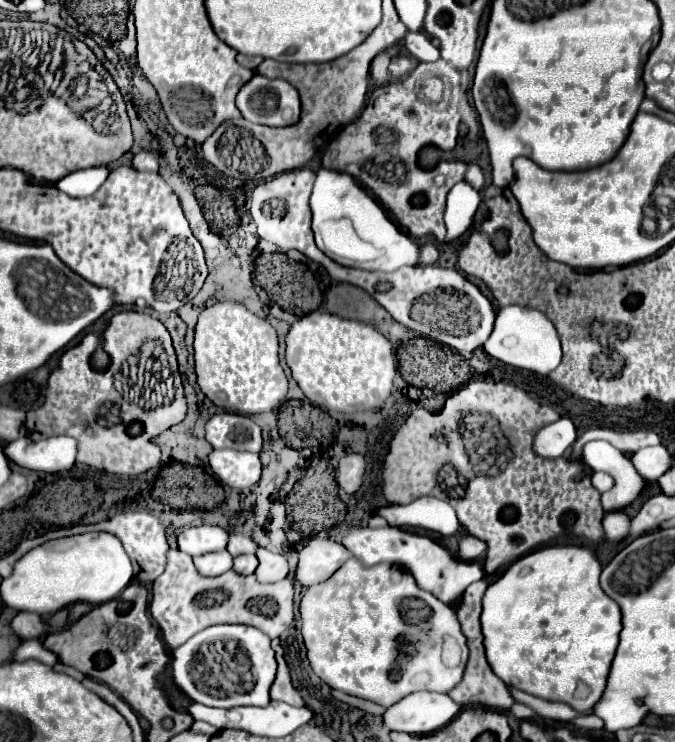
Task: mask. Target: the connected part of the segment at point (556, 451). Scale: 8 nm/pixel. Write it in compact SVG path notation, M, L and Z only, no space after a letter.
M560 418L544 426L534 440L534 452L544 458L558 458L568 452L576 440L576 428L570 418Z

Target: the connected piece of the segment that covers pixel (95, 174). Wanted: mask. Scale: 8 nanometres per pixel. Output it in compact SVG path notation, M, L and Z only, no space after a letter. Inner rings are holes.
M100 166L100 168L86 168L86 170L78 170L78 172L72 172L68 176L64 176L62 180L58 180L58 188L68 194L68 196L74 196L74 198L82 198L82 196L90 196L94 194L102 184L104 180L108 178L108 168Z

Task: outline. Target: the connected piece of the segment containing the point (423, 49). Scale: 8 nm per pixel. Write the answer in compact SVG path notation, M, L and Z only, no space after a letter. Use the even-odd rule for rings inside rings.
M406 32L404 40L406 40L406 50L420 62L436 62L440 58L438 48L430 44L430 38L424 32Z

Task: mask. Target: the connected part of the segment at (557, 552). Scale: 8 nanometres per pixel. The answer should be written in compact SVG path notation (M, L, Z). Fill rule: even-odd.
M548 546L514 562L484 594L482 632L486 658L506 684L544 700L564 702L578 712L592 708L604 694L610 664L622 630L622 612L600 588L600 562L584 546Z

